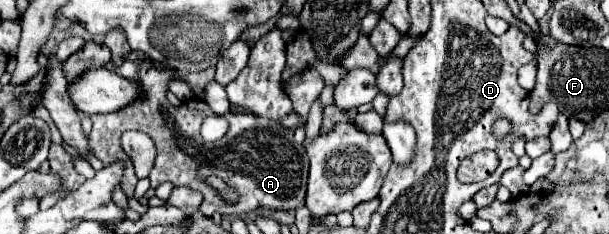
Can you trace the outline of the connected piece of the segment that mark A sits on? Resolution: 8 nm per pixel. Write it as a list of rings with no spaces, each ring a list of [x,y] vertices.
[[[145,59],[137,65],[135,83],[143,89],[143,95],[123,107],[121,111],[107,113],[107,115],[91,115],[93,131],[89,135],[91,147],[89,151],[103,161],[103,165],[111,165],[115,161],[123,161],[123,179],[121,187],[127,197],[133,195],[137,177],[133,173],[131,159],[123,153],[119,145],[119,137],[127,129],[147,133],[155,147],[155,165],[149,173],[151,187],[171,181],[175,187],[191,187],[199,191],[205,183],[199,181],[201,177],[215,175],[223,179],[229,187],[237,189],[239,203],[225,205],[221,209],[221,217],[249,217],[257,209],[269,211],[297,211],[305,205],[305,191],[307,191],[307,173],[309,173],[309,157],[305,147],[295,143],[293,127],[281,127],[279,123],[263,117],[253,115],[235,115],[231,111],[225,113],[225,119],[231,123],[227,135],[215,143],[205,143],[199,129],[205,117],[211,115],[209,105],[203,99],[187,99],[179,107],[173,107],[165,93],[169,89],[169,81],[173,73],[161,67],[155,67],[151,59]]]

